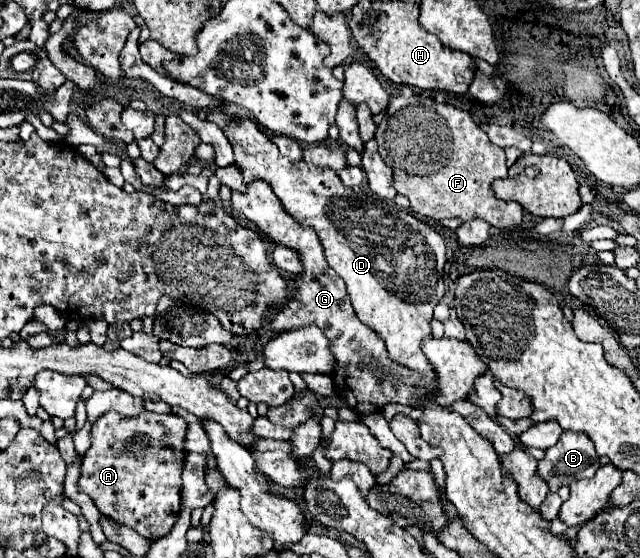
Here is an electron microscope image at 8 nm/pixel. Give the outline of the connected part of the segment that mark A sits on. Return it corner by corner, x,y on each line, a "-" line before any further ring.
104,413
90,431
90,449
82,461
78,487
90,495
102,515
134,529
146,539
164,537
180,511
180,473
184,467
186,421
174,413
148,413
120,417

